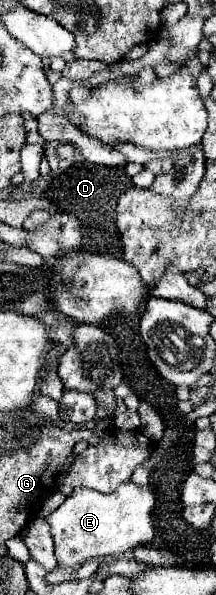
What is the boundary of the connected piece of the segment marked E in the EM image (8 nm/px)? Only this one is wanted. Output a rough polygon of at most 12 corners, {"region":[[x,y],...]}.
{"region":[[74,489],[46,517],[76,567],[152,541],[156,497]]}

